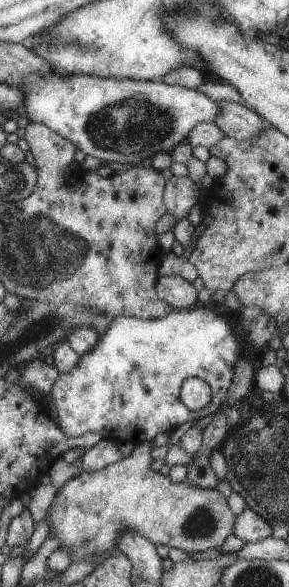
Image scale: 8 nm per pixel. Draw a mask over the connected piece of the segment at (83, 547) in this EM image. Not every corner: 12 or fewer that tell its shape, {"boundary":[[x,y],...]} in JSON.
{"boundary":[[152,440],[56,493],[72,563],[120,533],[220,550],[237,516],[215,489],[153,471]]}

